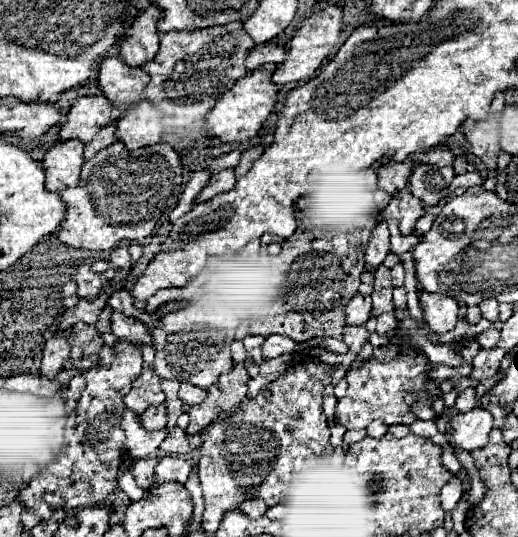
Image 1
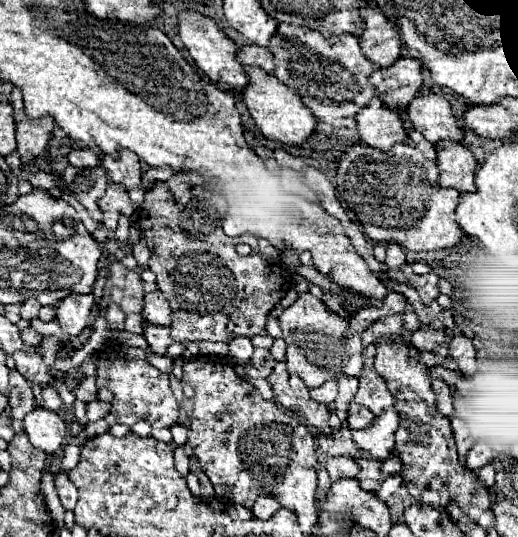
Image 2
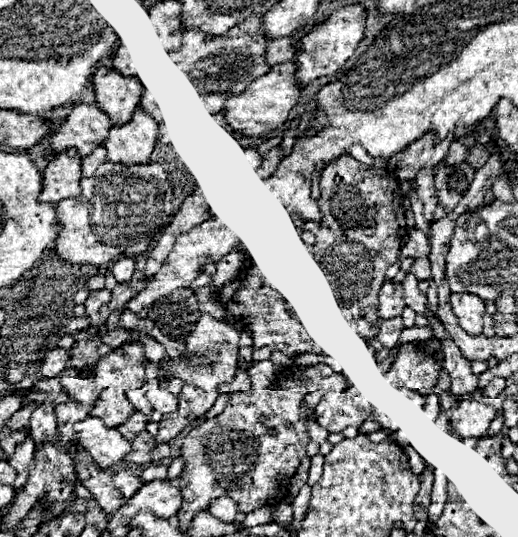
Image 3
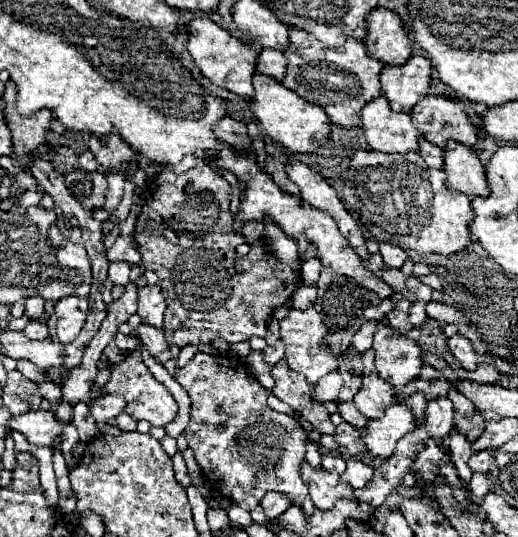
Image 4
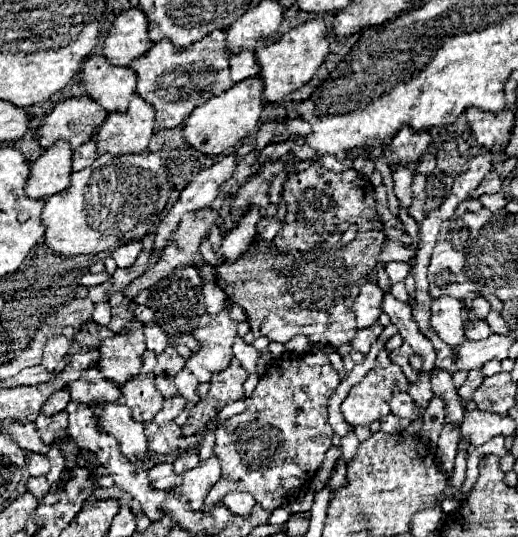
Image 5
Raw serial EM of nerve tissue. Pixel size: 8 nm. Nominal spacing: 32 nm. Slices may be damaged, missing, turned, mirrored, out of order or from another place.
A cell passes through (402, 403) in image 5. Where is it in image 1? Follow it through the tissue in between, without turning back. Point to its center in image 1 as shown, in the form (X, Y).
(421, 411)

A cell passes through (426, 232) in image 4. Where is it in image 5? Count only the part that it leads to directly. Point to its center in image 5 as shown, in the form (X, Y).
(115, 202)

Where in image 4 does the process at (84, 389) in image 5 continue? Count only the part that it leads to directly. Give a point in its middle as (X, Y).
(429, 383)

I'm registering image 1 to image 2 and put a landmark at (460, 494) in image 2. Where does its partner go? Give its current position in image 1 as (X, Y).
(57, 494)

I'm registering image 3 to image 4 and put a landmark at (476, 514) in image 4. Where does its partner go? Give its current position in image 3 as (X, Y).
(8, 527)

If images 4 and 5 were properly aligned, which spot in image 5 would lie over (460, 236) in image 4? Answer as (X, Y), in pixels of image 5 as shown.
(57, 236)

